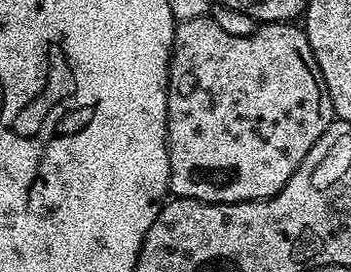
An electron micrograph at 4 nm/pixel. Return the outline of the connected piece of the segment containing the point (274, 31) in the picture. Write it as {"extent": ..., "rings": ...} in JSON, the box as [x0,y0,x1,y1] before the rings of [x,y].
{"extent":[167,17,335,203],"rings":[[[208,17],[197,21],[185,21],[178,24],[171,46],[171,64],[167,78],[167,148],[169,149],[169,169],[171,170],[172,196],[180,199],[196,199],[206,203],[240,203],[254,199],[273,197],[293,177],[297,165],[305,161],[305,153],[325,133],[325,129],[335,119],[335,110],[327,92],[325,81],[321,77],[321,69],[313,57],[313,49],[307,40],[306,30],[291,21],[281,23],[265,23],[256,26],[249,37],[233,37],[225,33],[221,25]]]}

